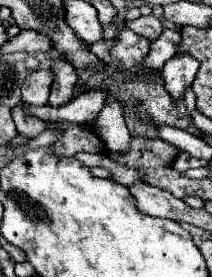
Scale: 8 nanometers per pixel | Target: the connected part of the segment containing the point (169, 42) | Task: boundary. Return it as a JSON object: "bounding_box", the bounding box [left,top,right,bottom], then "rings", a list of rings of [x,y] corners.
{"bounding_box":[145,30,181,70],"rings":[[[163,30],[161,38],[153,40],[151,44],[151,52],[149,56],[145,58],[145,66],[147,68],[155,68],[155,70],[161,70],[163,64],[167,60],[171,60],[173,56],[177,56],[177,44],[181,42],[181,34],[177,30]]]}

